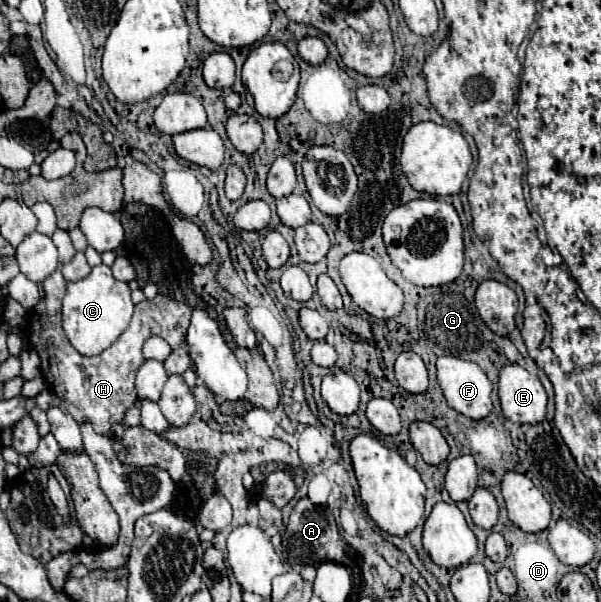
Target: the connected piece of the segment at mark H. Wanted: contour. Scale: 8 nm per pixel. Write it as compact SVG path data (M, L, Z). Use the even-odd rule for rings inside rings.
M62 272L50 274L44 282L46 296L28 314L26 336L29 333L29 342L38 346L38 354L41 360L41 372L50 384L50 390L54 388L54 394L64 398L60 402L60 408L74 416L76 422L90 420L94 430L102 436L110 436L110 428L122 420L122 414L126 408L134 406L138 402L138 394L134 392L134 380L138 374L138 368L142 366L142 344L150 336L164 338L172 350L178 350L186 346L186 328L190 324L190 306L172 298L158 294L154 300L144 300L136 304L132 322L128 330L102 354L98 356L84 356L80 354L70 340L66 338L62 330L62 298L66 294L66 278ZM48 356L48 366L44 366L44 358Z

